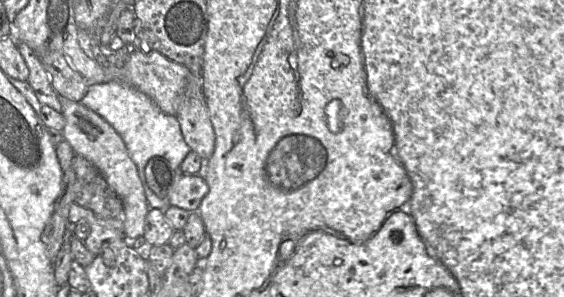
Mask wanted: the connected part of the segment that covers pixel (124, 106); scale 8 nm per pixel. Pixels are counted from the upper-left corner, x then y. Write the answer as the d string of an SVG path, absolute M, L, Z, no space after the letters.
M117 81L89 86L80 102L108 122L123 140L130 158L137 167L149 207L165 209L169 205L167 200L158 197L149 188L144 170L148 161L156 156L164 157L173 169L179 170L191 149L184 140L177 118L162 112L147 95L138 89Z

